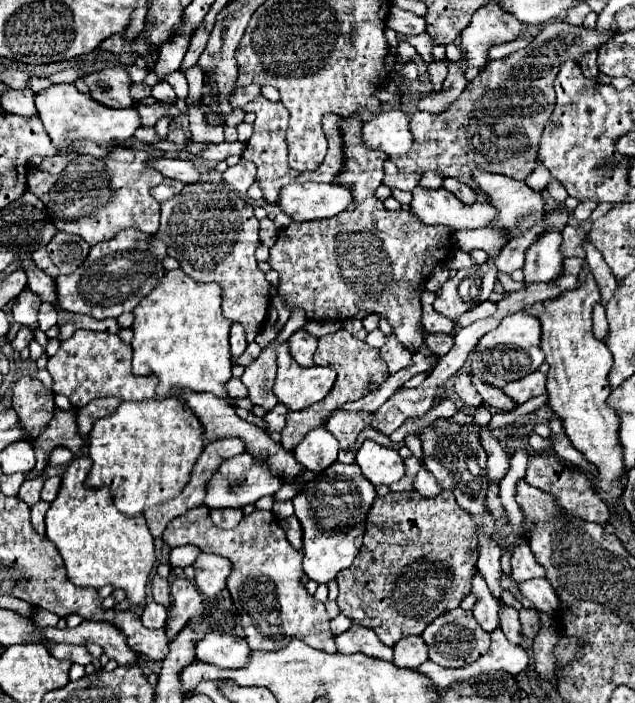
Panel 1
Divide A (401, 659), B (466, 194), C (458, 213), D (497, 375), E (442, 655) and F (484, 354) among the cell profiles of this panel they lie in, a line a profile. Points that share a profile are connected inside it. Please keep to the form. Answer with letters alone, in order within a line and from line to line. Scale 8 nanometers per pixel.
A
B
C
D F
E

